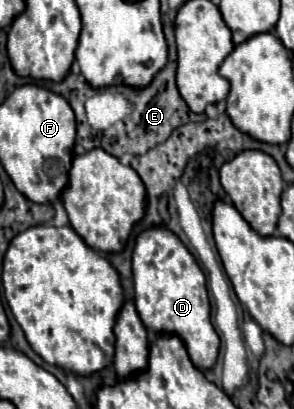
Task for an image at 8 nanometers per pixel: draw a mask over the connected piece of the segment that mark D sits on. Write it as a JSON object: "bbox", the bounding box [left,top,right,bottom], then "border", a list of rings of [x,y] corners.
{"bbox":[132,227,220,371],"border":[[[160,227],[140,233],[132,255],[132,271],[136,291],[134,305],[142,323],[154,333],[172,333],[180,337],[192,363],[202,371],[212,369],[218,357],[220,337],[210,321],[206,275],[184,243],[174,233],[168,233],[168,229]]]}

